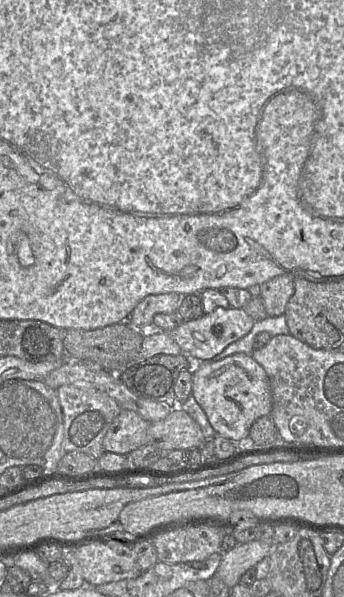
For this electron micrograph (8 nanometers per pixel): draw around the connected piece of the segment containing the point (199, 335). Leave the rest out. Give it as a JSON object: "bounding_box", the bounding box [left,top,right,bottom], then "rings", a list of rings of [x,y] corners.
{"bounding_box":[169,308,255,360],"rings":[[[217,308],[200,318],[184,321],[179,327],[169,333],[180,347],[182,354],[200,360],[210,360],[220,354],[228,345],[246,336],[255,321],[242,308]]]}

